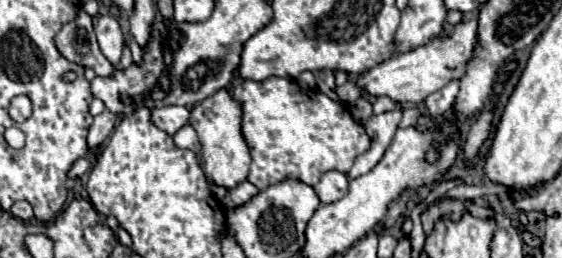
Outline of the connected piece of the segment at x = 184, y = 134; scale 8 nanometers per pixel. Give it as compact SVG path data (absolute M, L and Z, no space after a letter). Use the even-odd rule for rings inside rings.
M184 125L176 135L174 135L174 143L176 147L184 147L184 149L192 149L192 151L200 151L200 143L198 143L198 135L190 125Z

